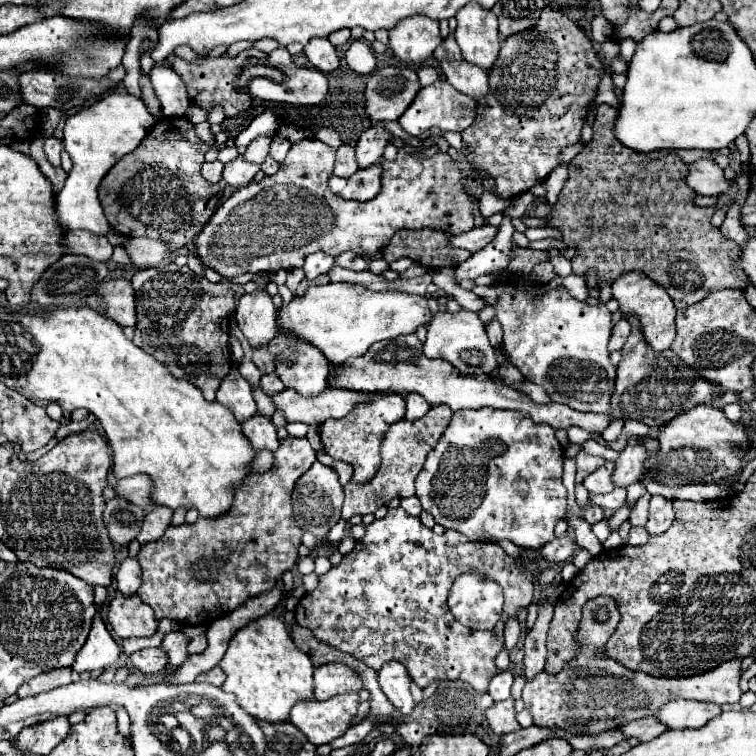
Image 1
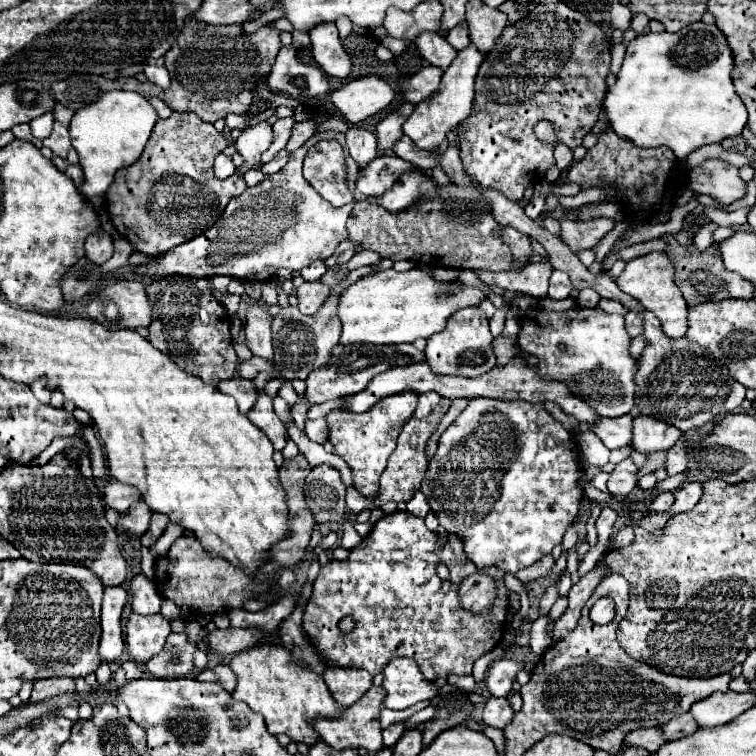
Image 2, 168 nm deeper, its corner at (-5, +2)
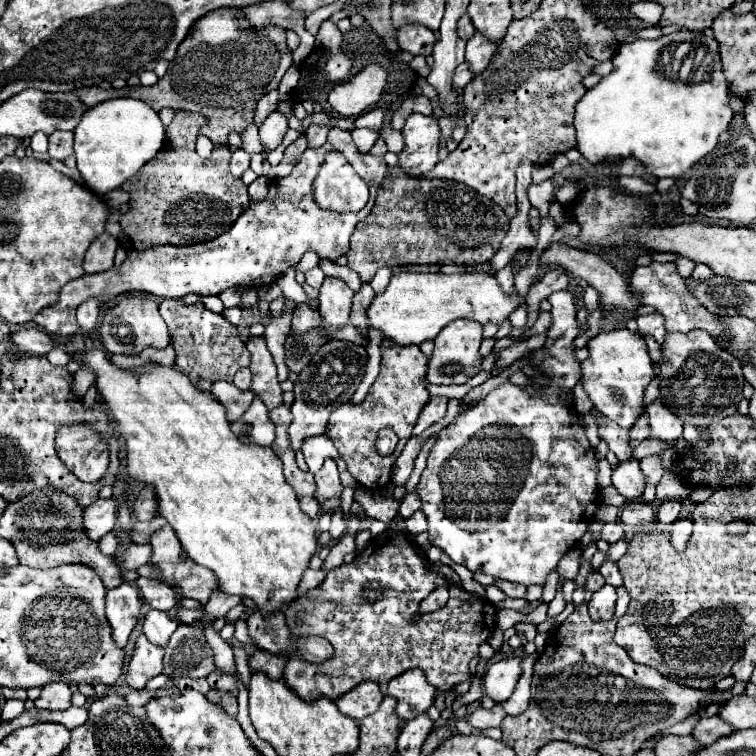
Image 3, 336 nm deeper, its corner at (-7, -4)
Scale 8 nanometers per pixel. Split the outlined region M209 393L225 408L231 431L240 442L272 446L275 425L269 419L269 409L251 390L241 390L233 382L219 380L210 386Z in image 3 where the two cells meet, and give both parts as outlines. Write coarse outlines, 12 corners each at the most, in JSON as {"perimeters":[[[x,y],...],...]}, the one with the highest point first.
{"perimeters":[[[216,381],[209,393],[235,423],[254,400],[251,390]],[[256,396],[231,424],[240,442],[272,446],[275,425]]]}

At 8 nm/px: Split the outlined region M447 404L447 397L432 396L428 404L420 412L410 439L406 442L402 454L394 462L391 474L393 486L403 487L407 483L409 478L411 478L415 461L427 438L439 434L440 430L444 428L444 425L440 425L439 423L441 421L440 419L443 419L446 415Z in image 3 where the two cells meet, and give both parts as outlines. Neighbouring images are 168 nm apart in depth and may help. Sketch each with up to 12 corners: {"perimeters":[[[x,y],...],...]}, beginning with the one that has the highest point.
{"perimeters":[[[432,396],[411,436],[421,435],[446,415],[447,397]],[[444,425],[430,426],[421,435],[410,436],[394,462],[393,486],[403,487],[411,478],[415,461],[427,438]]]}

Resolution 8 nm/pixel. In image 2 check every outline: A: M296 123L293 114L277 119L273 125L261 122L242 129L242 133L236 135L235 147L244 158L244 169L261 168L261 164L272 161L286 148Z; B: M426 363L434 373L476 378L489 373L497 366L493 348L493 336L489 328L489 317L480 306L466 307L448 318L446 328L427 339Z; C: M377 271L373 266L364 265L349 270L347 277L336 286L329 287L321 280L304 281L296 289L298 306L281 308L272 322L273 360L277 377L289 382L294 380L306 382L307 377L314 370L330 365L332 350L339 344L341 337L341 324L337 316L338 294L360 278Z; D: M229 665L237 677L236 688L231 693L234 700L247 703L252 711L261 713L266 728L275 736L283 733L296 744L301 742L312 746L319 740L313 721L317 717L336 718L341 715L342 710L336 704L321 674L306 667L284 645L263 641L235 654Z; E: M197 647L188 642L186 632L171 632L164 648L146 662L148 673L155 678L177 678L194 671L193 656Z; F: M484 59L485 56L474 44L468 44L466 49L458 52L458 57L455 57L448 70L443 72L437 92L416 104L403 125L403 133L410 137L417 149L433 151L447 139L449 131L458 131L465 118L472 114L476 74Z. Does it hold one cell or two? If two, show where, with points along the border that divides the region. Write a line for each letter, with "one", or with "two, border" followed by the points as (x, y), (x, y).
A: two, border (271, 125), (272, 140), (269, 147), (260, 156), (261, 163)
B: one
C: two, border (331, 287), (329, 295), (315, 312), (304, 314), (299, 309), (296, 309)
D: one
E: one
F: one

